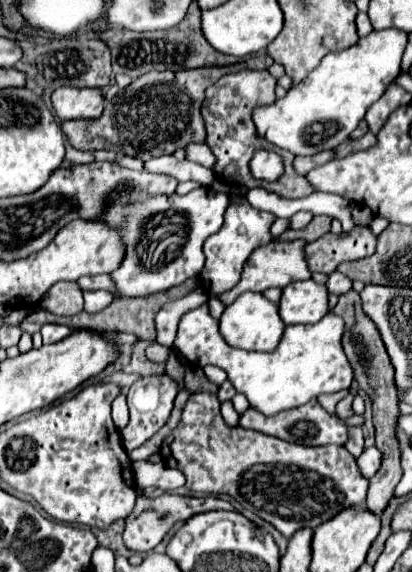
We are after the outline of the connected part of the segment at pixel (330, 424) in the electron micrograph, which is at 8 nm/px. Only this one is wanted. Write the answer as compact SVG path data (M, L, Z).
M311 400L309 404L303 404L301 408L291 408L289 412L279 412L277 416L263 416L255 408L247 408L239 416L239 426L241 428L259 430L263 434L281 438L285 442L303 444L303 446L325 446L325 444L339 444L339 446L343 446L347 442L349 426L363 426L363 422L365 422L365 418L357 416L357 414L347 418L347 420L341 420L339 416L329 414L317 400Z

